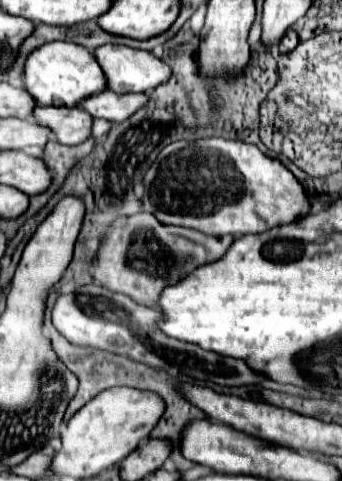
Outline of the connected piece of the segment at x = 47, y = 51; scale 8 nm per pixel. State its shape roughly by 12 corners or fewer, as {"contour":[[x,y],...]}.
{"contour":[[72,42],[26,56],[22,86],[42,106],[102,92],[96,58]]}

